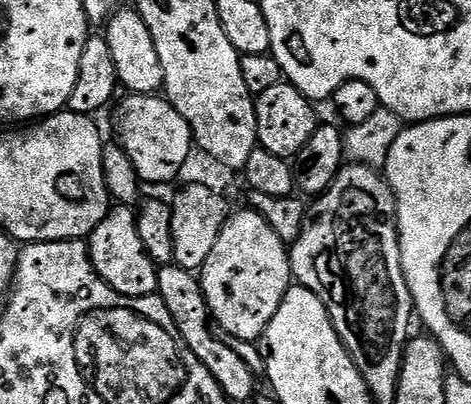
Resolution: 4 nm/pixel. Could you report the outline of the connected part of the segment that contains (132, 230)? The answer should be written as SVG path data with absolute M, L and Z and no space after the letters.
M114 205L104 220L94 228L87 239L89 255L93 261L95 272L115 292L128 298L147 298L157 294L158 267L149 259L149 251L145 249L141 233L137 227L138 215L128 206Z

